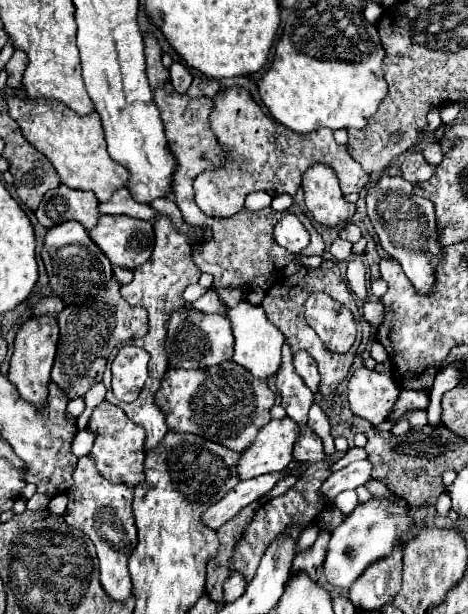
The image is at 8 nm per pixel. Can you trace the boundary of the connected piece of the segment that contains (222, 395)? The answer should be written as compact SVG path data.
M225 361L207 369L169 369L155 399L171 431L193 433L231 451L243 451L257 437L259 429L271 421L269 409L273 407L275 393L245 367Z

